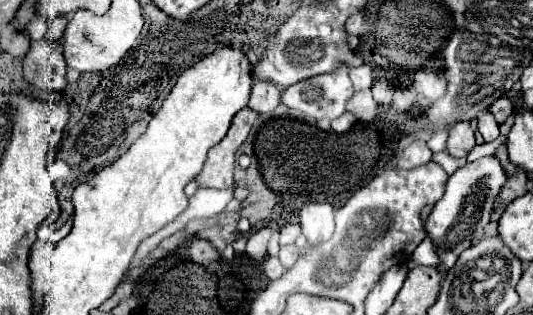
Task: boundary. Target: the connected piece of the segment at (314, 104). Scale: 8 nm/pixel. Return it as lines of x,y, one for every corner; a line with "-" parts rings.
337,65
337,69
331,73
299,81
283,91
281,101
287,107
299,109
315,119
337,119
341,113
345,113
347,101
355,93
349,71
349,65

